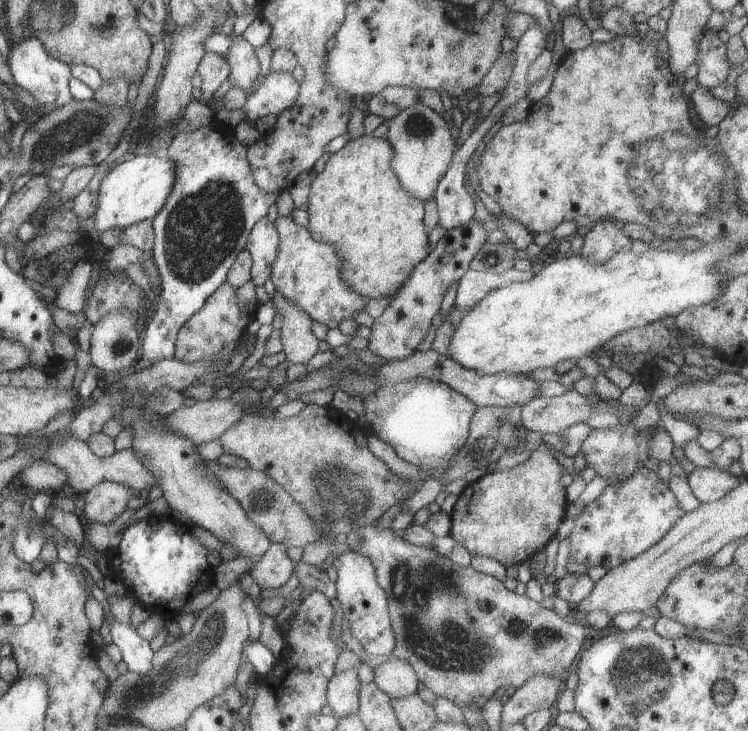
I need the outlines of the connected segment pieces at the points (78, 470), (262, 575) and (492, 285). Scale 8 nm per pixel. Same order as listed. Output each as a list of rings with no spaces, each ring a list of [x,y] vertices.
[[[63,435],[58,441],[50,436],[49,447],[43,459],[49,460],[64,470],[68,477],[68,489],[71,493],[88,492],[98,483],[110,481],[130,487],[132,490],[140,493],[144,488],[150,489],[157,484],[155,474],[139,459],[137,452],[132,449],[123,449],[115,452],[109,457],[98,457],[89,446],[89,443],[81,439],[75,439],[73,436]]]
[[[272,543],[268,552],[249,570],[254,582],[262,590],[280,588],[295,570],[295,563],[288,557],[288,547],[282,543]]]
[[[472,268],[459,280],[454,308],[463,313],[472,310],[487,294],[507,287],[509,284],[530,280],[534,276],[531,271],[508,269],[501,273],[476,271]]]

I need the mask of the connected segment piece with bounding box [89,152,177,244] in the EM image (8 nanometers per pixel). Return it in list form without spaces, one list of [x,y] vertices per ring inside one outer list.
[[[164,153],[136,155],[122,161],[102,179],[99,201],[94,213],[95,228],[89,232],[92,242],[99,244],[102,231],[125,229],[137,222],[152,220],[165,208],[177,182],[177,164]]]

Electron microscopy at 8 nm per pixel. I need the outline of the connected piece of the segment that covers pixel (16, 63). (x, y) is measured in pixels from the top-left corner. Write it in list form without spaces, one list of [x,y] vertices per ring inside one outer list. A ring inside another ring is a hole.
[[[24,37],[19,41],[10,42],[9,49],[7,59],[14,84],[27,90],[38,101],[38,104],[42,104],[42,106],[46,106],[46,104],[64,106],[74,100],[69,89],[72,66],[52,55],[42,39]]]

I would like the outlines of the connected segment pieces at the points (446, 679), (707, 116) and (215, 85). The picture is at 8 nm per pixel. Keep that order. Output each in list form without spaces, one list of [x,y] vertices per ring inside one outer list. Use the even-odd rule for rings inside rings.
[[[370,523],[366,526],[354,527],[349,533],[344,542],[347,550],[352,550],[359,555],[368,557],[375,568],[375,575],[380,588],[388,595],[389,614],[392,618],[394,634],[396,634],[396,648],[393,650],[393,656],[397,659],[406,661],[412,665],[412,668],[417,674],[417,679],[428,687],[437,697],[444,697],[446,700],[453,702],[461,709],[472,707],[474,709],[483,709],[485,701],[496,694],[498,688],[504,686],[521,687],[526,681],[538,675],[560,676],[562,672],[566,672],[570,668],[570,664],[576,660],[578,652],[580,652],[580,642],[584,642],[586,638],[586,628],[578,626],[576,622],[568,622],[564,620],[553,609],[546,608],[536,604],[536,601],[530,600],[527,596],[518,596],[510,590],[506,590],[502,586],[502,581],[493,576],[478,572],[474,568],[461,567],[454,564],[451,560],[438,554],[433,548],[413,545],[400,538],[394,530],[382,528],[378,523]]]
[[[697,87],[690,98],[693,98],[695,112],[698,113],[700,124],[708,127],[724,121],[731,111],[731,106],[728,103],[715,97],[711,90],[706,87]]]
[[[208,51],[197,66],[198,74],[202,78],[200,101],[206,103],[209,98],[228,80],[231,68],[227,59],[222,55]]]

